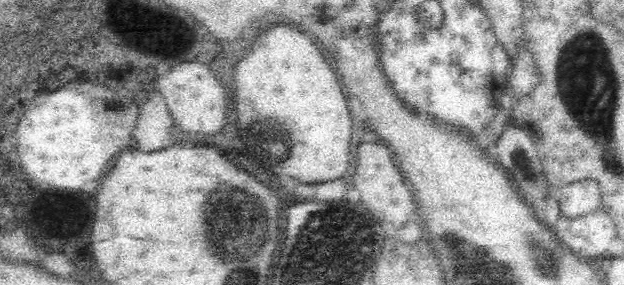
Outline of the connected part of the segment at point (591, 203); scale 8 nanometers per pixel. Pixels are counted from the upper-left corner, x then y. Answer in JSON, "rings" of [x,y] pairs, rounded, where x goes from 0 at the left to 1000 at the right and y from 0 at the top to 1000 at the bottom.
{"rings":[[[934,628],[907,646],[901,660],[885,660],[896,709],[899,761],[928,765],[965,723],[965,667],[955,632]]]}

